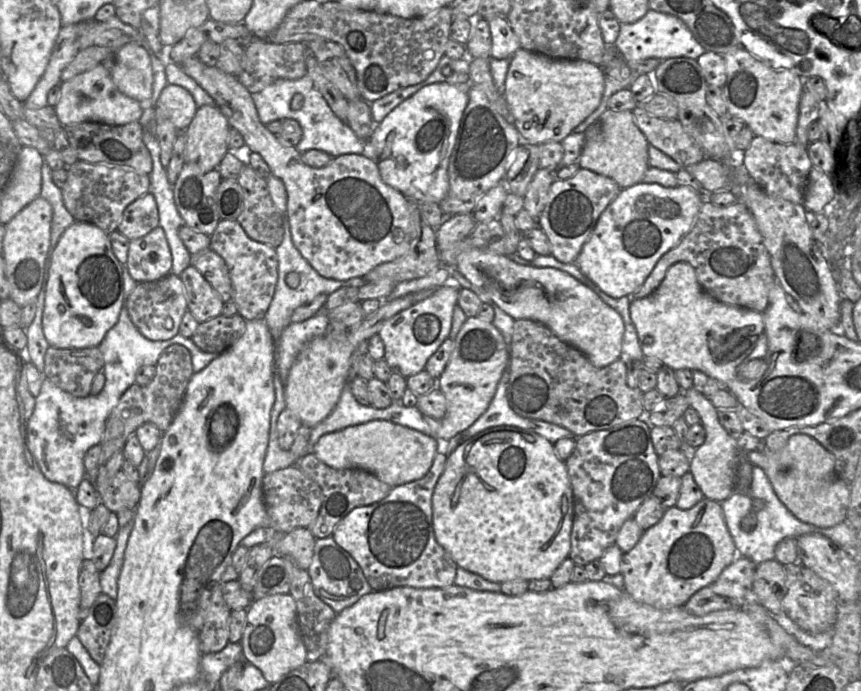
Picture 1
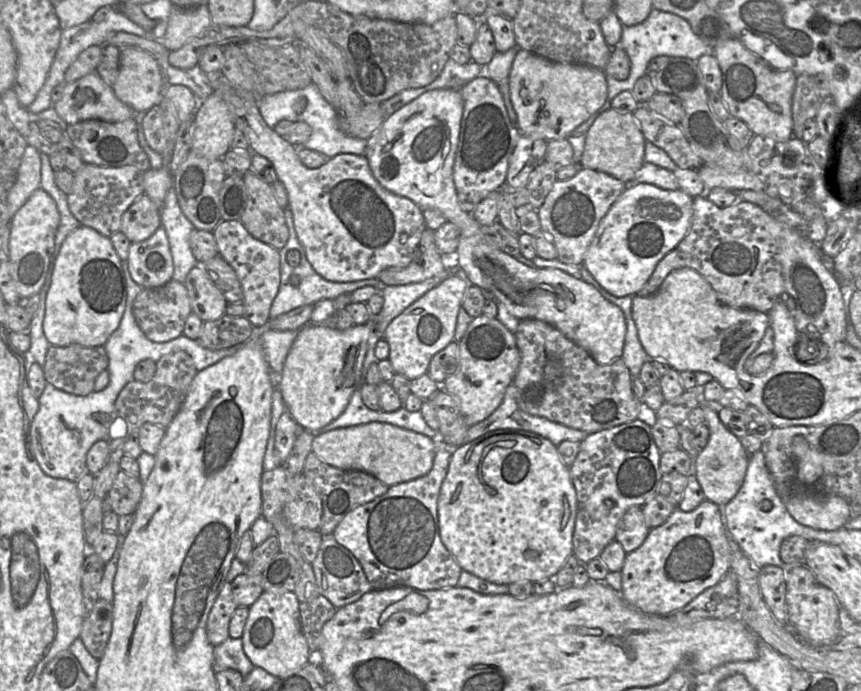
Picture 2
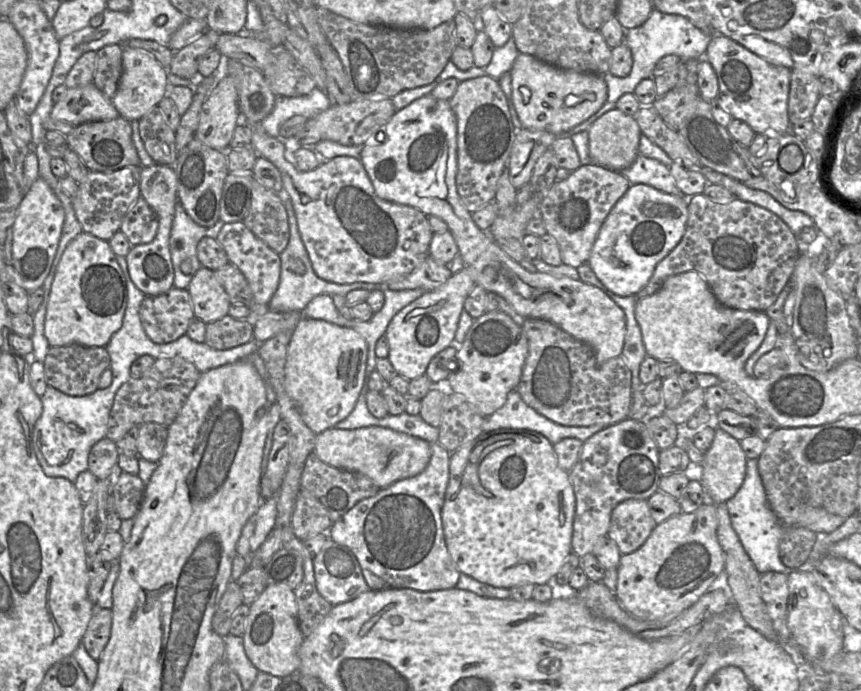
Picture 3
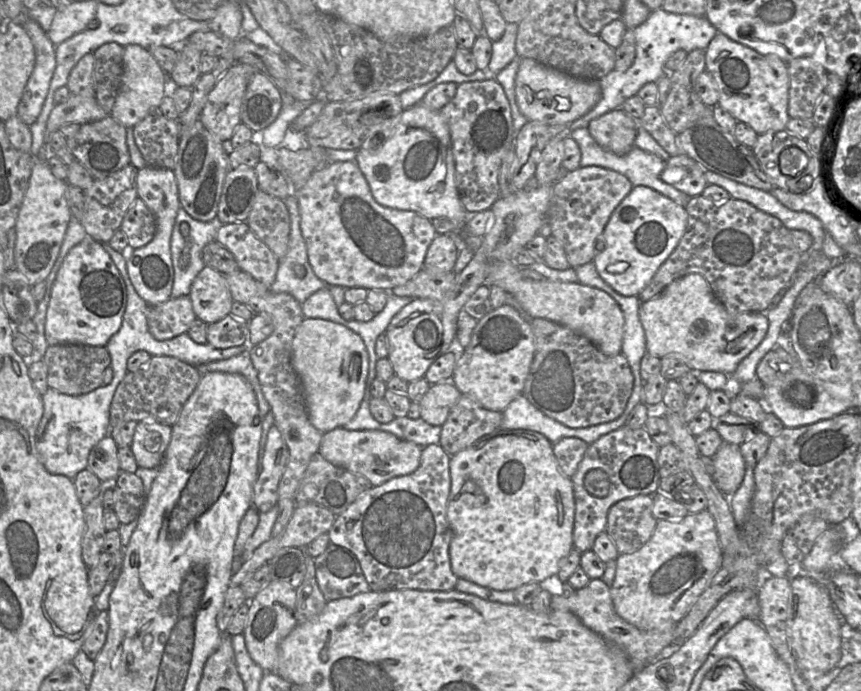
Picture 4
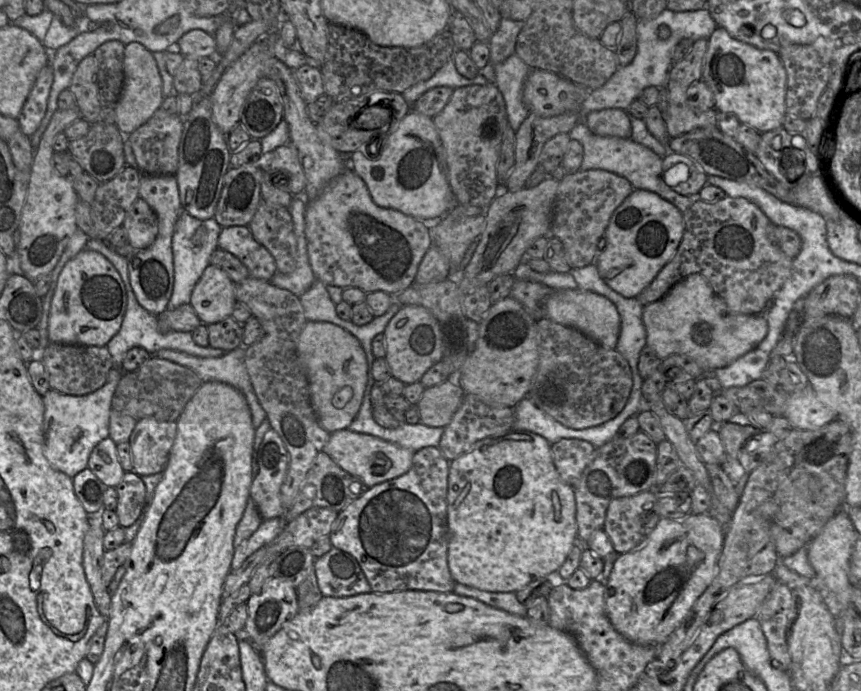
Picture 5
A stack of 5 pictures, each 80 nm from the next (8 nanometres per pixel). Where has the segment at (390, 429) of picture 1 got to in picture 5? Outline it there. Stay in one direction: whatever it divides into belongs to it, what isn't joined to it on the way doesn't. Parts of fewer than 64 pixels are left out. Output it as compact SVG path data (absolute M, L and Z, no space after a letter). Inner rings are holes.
M348 429L332 432L322 451L350 475L360 478L368 488L406 474L416 453L378 437Z

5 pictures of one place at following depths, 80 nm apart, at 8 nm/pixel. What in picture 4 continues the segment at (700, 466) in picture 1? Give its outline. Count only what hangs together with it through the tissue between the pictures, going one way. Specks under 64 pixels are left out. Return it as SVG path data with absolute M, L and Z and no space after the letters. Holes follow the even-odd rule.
M722 442L712 461L715 467L712 479L716 487L725 496L733 495L740 487L746 472L746 463L740 447Z

